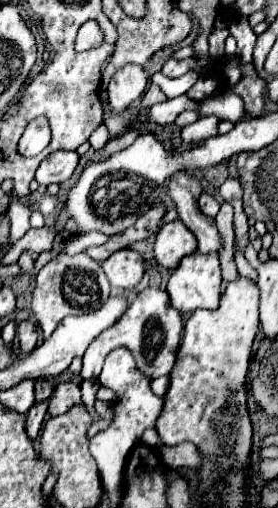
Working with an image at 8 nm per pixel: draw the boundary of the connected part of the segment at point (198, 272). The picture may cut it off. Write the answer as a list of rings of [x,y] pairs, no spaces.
[[[192,253],[186,255],[180,265],[172,271],[168,279],[168,295],[172,305],[180,313],[192,313],[196,309],[216,309],[218,299],[220,299],[220,285],[222,285],[222,275],[220,275],[220,259],[218,253]]]

